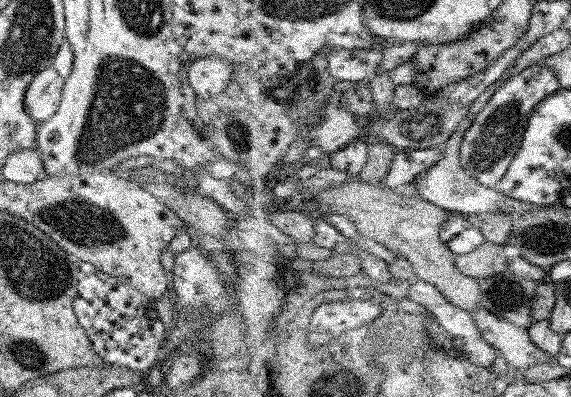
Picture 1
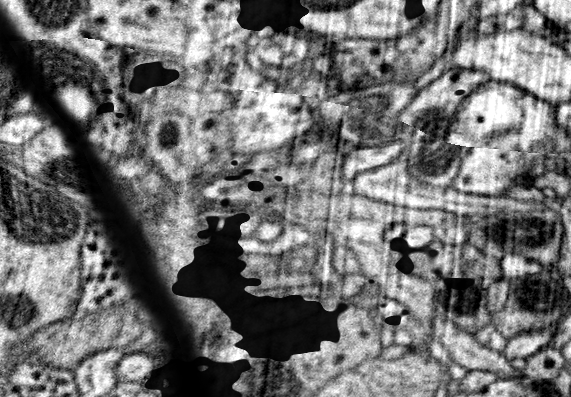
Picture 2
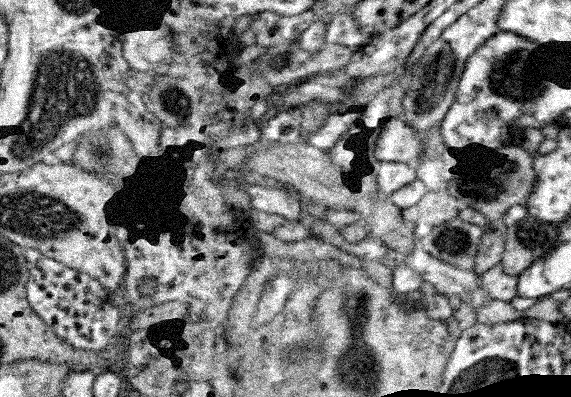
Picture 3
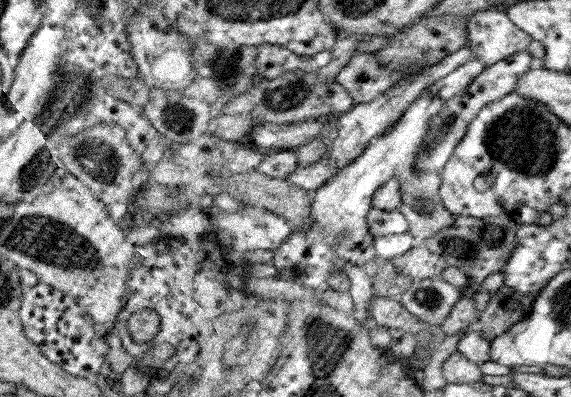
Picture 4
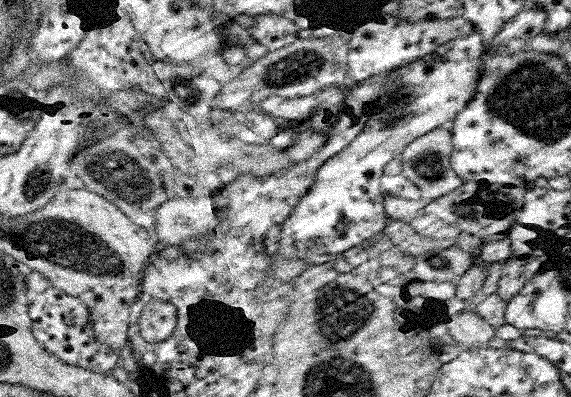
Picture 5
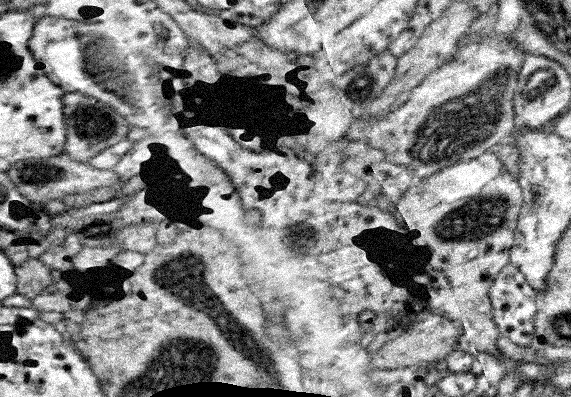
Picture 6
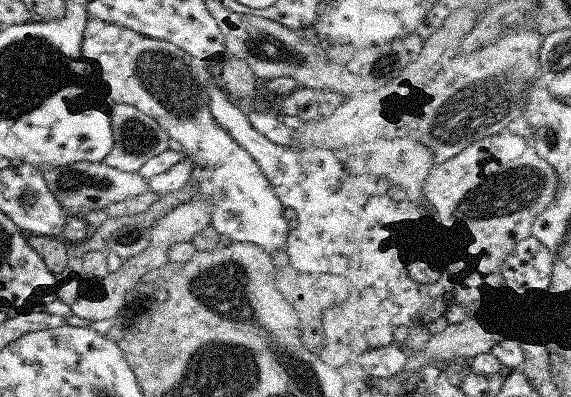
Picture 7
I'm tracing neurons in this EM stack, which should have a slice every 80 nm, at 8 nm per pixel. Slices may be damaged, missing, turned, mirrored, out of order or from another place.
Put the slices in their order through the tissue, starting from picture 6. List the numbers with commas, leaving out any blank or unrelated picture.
6, 7, 5, 4, 3, 1, 2

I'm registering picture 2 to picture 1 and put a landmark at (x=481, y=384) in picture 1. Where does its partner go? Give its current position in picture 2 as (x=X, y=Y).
(x=420, y=383)

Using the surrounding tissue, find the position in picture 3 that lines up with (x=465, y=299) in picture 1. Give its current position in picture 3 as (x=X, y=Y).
(x=417, y=252)

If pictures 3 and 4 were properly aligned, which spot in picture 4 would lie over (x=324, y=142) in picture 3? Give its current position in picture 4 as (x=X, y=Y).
(x=320, y=183)

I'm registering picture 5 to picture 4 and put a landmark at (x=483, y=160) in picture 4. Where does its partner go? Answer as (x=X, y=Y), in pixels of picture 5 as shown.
(x=493, y=124)

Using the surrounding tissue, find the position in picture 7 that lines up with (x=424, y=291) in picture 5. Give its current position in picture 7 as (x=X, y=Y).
(x=138, y=269)

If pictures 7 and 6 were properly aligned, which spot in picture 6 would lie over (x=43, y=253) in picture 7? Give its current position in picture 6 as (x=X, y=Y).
(x=1, y=246)

